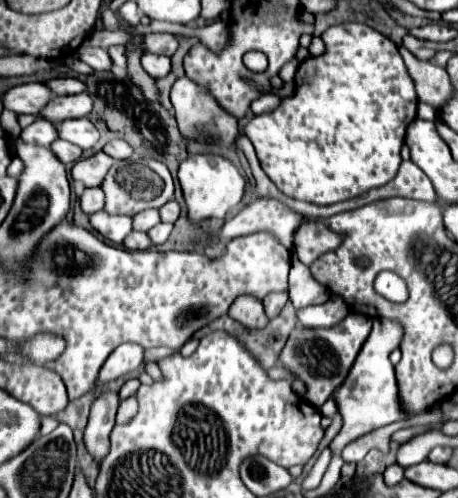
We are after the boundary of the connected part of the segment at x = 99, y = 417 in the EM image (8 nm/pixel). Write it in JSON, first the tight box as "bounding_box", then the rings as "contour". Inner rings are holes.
{"bounding_box":[85,388,119,460],"contour":[[[105,388],[91,406],[89,424],[85,428],[85,446],[95,456],[95,460],[103,460],[107,454],[109,432],[115,424],[115,412],[119,406],[119,396],[115,390]]]}

